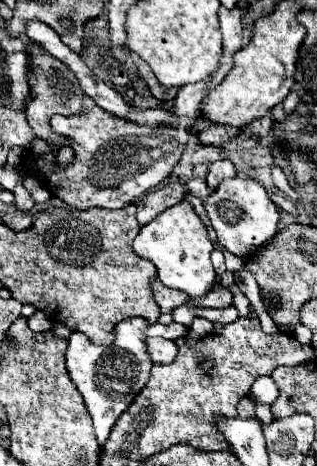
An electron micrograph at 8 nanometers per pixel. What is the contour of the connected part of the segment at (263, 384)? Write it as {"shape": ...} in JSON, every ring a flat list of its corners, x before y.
{"shape":[[258,377,250,389,250,399,254,403,272,403,278,397,278,387,272,377]]}

